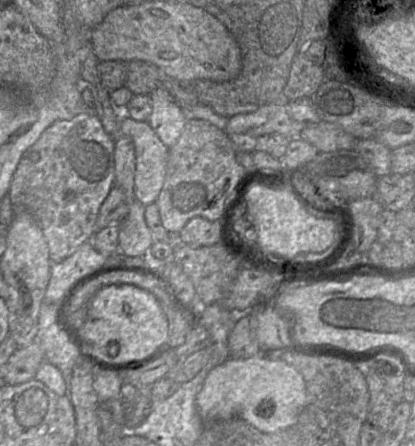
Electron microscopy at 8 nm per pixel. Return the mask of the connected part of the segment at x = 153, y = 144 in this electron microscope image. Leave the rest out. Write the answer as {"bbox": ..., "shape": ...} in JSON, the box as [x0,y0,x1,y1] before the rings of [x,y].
{"bbox":[119,113,169,206],"shape":[[[121,113],[119,127],[120,132],[129,136],[134,144],[136,160],[134,174],[135,199],[144,206],[155,203],[165,181],[169,148],[160,140],[146,121],[135,121],[128,115]]]}

